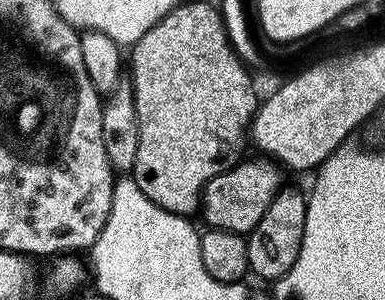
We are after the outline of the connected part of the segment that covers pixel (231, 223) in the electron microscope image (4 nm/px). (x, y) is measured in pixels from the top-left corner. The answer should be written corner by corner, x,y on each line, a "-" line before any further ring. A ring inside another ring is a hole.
259,158
259,161
249,160
236,168
230,168
219,172
203,188
201,217
203,216
204,225
208,229
250,234
257,222
261,222
265,210
269,210
269,202
273,202
273,198
278,194
284,183
284,173
278,163
267,158

